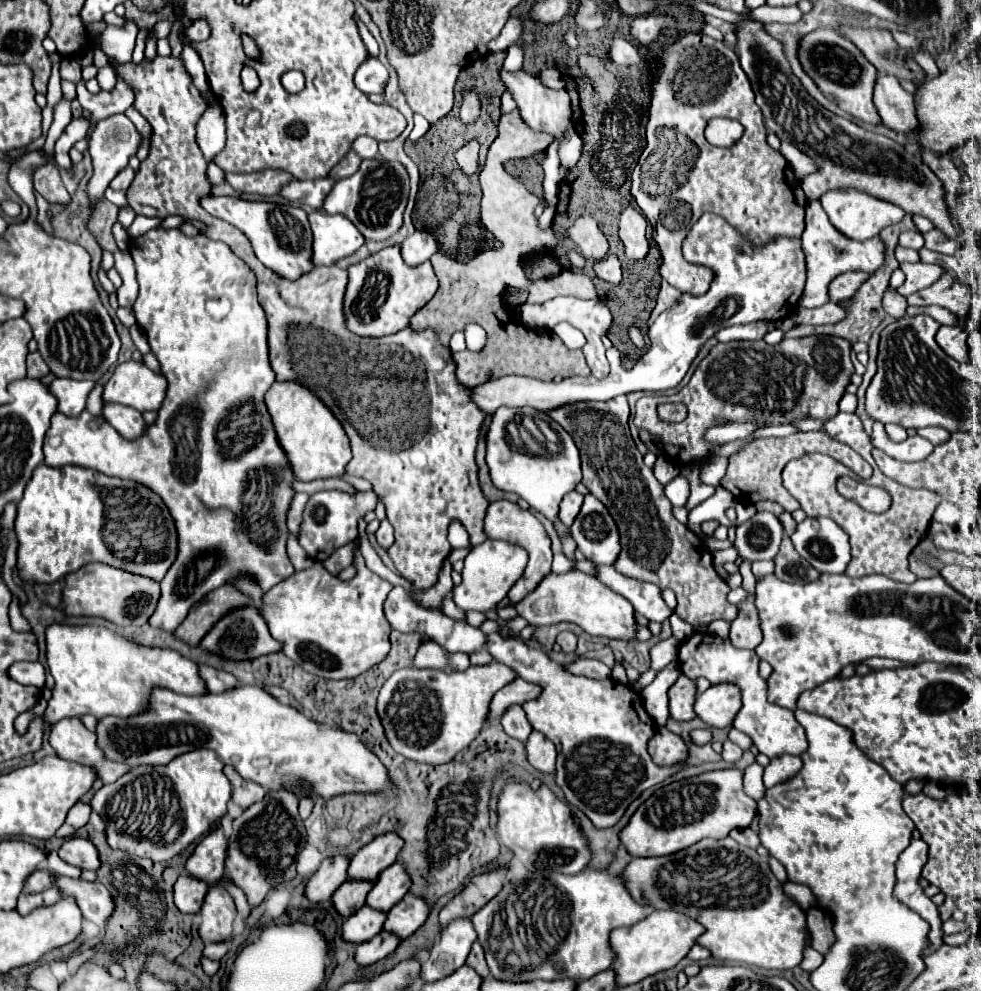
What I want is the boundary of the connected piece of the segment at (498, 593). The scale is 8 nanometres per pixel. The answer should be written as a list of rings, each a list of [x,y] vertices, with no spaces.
[[[486,540],[484,544],[474,546],[464,560],[462,584],[454,586],[456,606],[460,606],[462,610],[476,610],[476,612],[494,610],[498,602],[506,598],[514,582],[522,576],[526,560],[528,560],[528,554],[524,554],[520,546],[512,546],[504,540]]]

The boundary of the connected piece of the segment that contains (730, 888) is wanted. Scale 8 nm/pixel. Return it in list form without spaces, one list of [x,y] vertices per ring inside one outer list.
[[[732,838],[724,840],[710,840],[696,842],[696,846],[684,848],[670,856],[660,858],[634,858],[626,870],[622,872],[626,878],[626,886],[636,900],[646,898],[652,908],[660,910],[680,910],[686,916],[698,920],[706,926],[704,936],[698,938],[698,944],[712,952],[716,960],[728,962],[742,962],[750,966],[758,966],[764,970],[788,970],[796,968],[802,962],[802,952],[810,942],[808,924],[806,924],[806,910],[802,910],[778,884],[776,876],[768,868],[768,860],[758,856],[756,850],[748,850],[740,846]]]

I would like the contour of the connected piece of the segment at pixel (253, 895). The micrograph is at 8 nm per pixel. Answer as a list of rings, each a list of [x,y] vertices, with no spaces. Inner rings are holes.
[[[286,788],[268,790],[260,802],[234,820],[226,868],[234,884],[246,892],[250,906],[258,906],[272,888],[296,876],[296,856],[304,842],[306,830],[298,814],[298,796]]]

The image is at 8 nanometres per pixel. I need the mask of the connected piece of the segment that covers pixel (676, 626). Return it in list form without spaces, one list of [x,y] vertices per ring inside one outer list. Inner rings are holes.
[[[673,613],[672,616],[670,616],[669,622],[672,628],[673,636],[680,643],[688,640],[688,638],[690,638],[694,633],[692,626],[690,626],[687,622],[684,622],[681,618],[678,618],[676,613]]]

